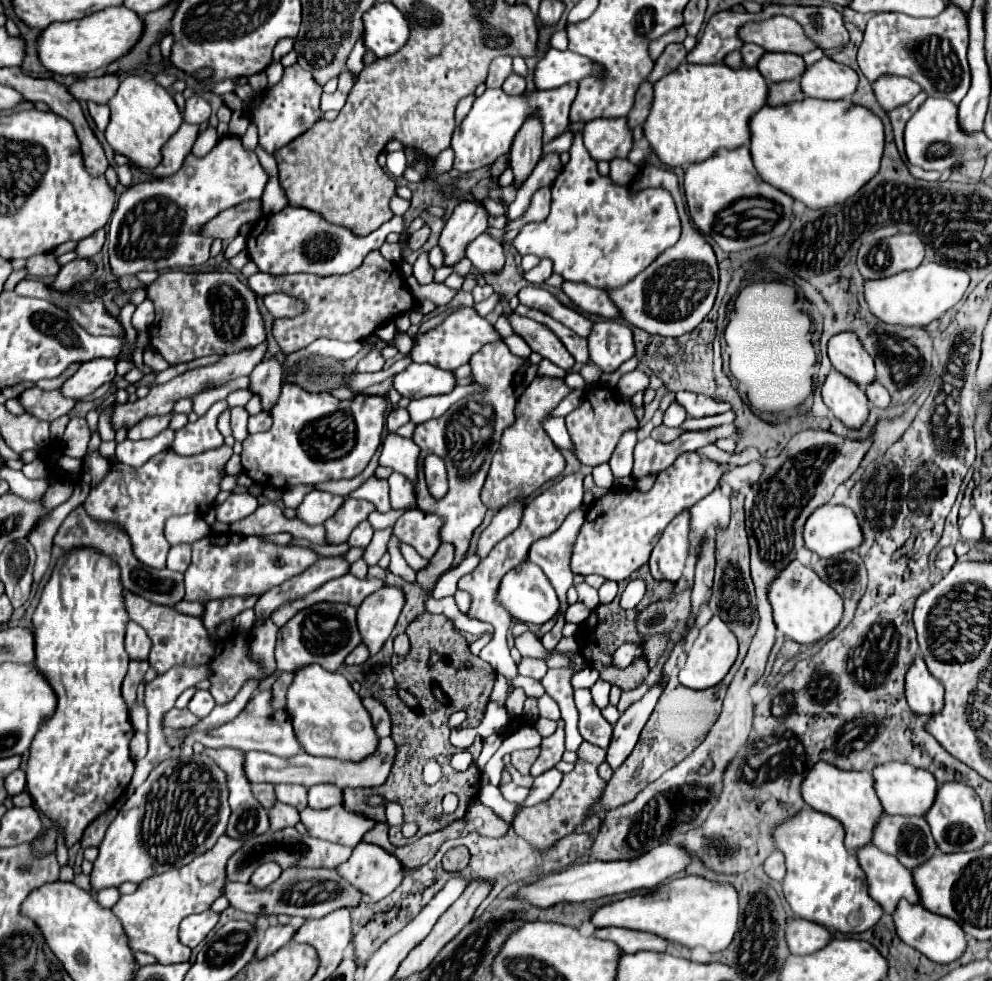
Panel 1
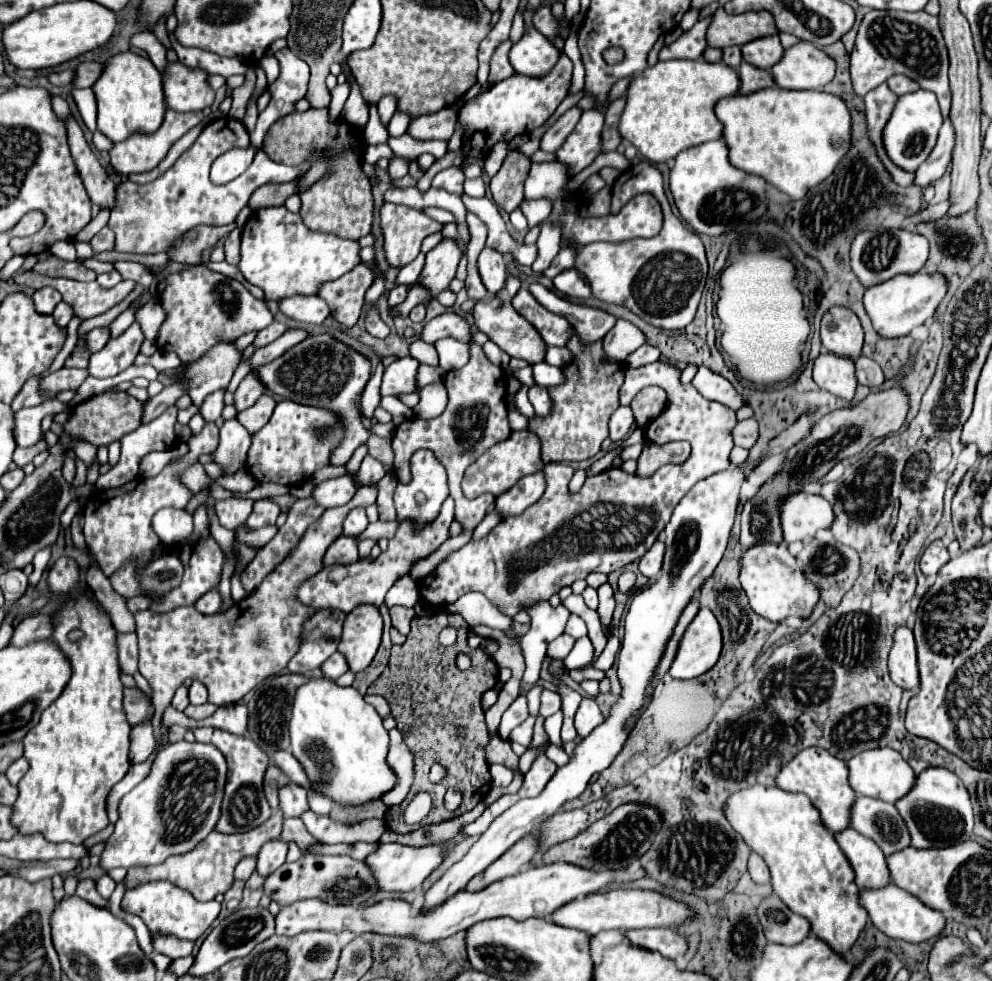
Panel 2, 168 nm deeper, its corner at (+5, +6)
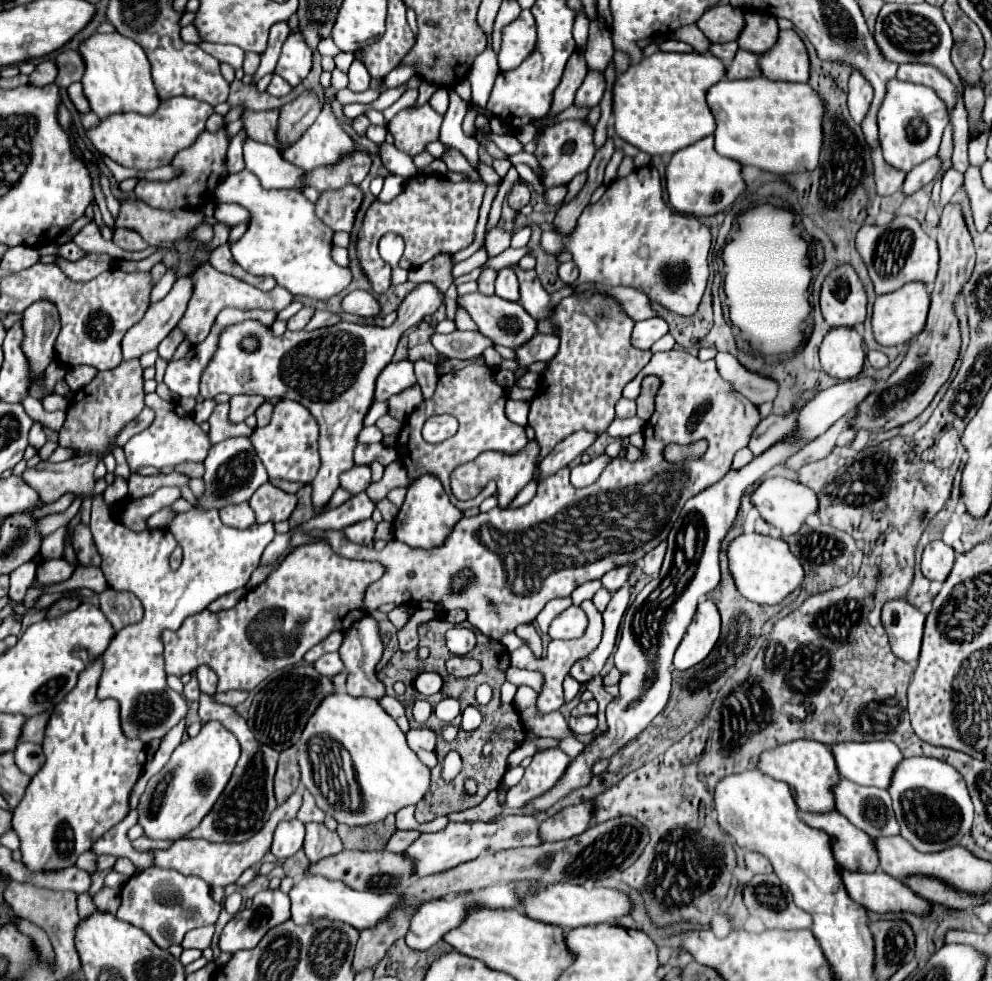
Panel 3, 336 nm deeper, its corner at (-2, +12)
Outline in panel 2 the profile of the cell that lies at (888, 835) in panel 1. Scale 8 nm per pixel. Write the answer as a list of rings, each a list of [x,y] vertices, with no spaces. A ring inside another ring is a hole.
[[[859,796],[851,806],[851,828],[871,838],[885,854],[909,846],[909,832],[897,814],[897,808],[877,798]]]

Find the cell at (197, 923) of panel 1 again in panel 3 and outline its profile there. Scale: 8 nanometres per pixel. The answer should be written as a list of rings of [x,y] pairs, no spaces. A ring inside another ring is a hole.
[[[146,868],[138,876],[132,876],[130,882],[124,884],[122,892],[122,906],[118,908],[118,918],[142,928],[160,948],[168,948],[172,944],[180,944],[188,930],[216,924],[222,906],[212,900],[210,886],[196,878],[184,876],[176,870],[164,868]]]

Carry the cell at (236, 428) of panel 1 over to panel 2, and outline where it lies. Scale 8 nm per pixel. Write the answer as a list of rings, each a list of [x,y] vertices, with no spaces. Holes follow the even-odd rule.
[[[233,418],[221,428],[219,446],[213,452],[213,462],[223,468],[223,476],[233,476],[245,468],[247,450],[251,446],[251,434]]]

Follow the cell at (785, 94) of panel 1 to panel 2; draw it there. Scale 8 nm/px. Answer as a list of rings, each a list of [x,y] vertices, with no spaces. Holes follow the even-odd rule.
[[[741,62],[739,66],[739,94],[751,94],[763,88],[771,88],[775,86],[769,70],[759,70],[757,66],[751,66],[747,62]]]

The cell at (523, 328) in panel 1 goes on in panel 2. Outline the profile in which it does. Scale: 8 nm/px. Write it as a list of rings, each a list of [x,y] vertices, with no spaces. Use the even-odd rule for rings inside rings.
[[[499,296],[491,298],[491,300],[479,300],[473,306],[473,318],[475,318],[475,326],[477,330],[481,330],[483,334],[489,336],[491,342],[495,342],[501,350],[505,350],[511,358],[523,358],[531,364],[543,362],[545,358],[545,342],[541,342],[541,336],[537,334],[537,330],[533,330],[533,326],[529,326],[529,322],[525,322],[525,318],[521,318],[509,300],[503,300]]]

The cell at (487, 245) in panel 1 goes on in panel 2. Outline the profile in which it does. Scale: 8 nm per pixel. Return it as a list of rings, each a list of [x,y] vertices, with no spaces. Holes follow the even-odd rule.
[[[483,248],[481,256],[479,256],[479,274],[481,280],[485,284],[485,288],[489,290],[489,294],[497,294],[505,288],[505,280],[507,280],[507,262],[501,254],[497,254],[495,250]]]

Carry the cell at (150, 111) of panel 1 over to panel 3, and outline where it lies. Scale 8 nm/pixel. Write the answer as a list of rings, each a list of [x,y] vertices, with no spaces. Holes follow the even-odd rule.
[[[94,34],[80,46],[78,52],[86,62],[86,72],[82,78],[84,94],[92,106],[92,112],[100,120],[106,120],[116,112],[156,112],[160,98],[152,80],[150,62],[134,40],[124,38],[122,34]]]

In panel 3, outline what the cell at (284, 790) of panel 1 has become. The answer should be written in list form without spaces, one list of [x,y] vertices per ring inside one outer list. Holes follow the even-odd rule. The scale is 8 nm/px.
[[[304,790],[302,806],[298,810],[298,820],[300,822],[322,822],[324,820],[324,812],[320,812],[320,808],[316,808],[316,802],[312,800],[312,794],[308,790]]]

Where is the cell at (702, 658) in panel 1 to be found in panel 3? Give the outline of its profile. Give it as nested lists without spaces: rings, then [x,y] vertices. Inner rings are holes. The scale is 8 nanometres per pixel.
[[[702,600],[698,604],[698,610],[694,614],[694,620],[680,642],[676,656],[674,656],[674,668],[676,670],[688,670],[696,664],[700,664],[716,646],[720,638],[720,614],[712,600]]]

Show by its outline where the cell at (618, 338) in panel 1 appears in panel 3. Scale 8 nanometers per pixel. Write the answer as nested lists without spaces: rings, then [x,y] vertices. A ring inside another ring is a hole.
[[[662,318],[640,320],[634,324],[634,330],[632,330],[632,346],[640,350],[648,350],[666,332],[668,332],[668,324]]]

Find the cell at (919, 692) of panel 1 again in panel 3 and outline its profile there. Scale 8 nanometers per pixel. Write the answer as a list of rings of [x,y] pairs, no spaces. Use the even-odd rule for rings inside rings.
[[[906,600],[888,602],[882,608],[882,624],[888,632],[890,646],[896,658],[916,664],[922,644],[924,614]]]

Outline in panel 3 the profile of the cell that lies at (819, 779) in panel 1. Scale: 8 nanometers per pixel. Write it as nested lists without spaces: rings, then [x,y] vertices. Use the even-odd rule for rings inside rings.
[[[794,740],[790,744],[782,744],[760,756],[758,770],[776,780],[788,782],[790,788],[794,790],[796,804],[802,812],[824,814],[836,810],[832,800],[832,788],[840,782],[840,772],[836,768],[836,760],[832,758],[832,750],[828,746],[814,740]]]

